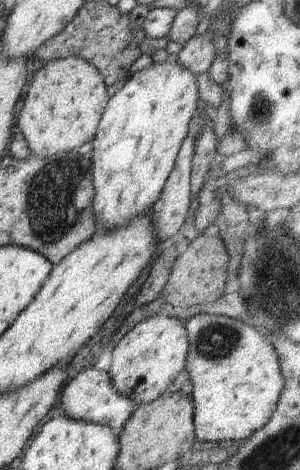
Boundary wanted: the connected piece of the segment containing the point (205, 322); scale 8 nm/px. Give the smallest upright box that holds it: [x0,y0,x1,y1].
[185,314,283,440]

